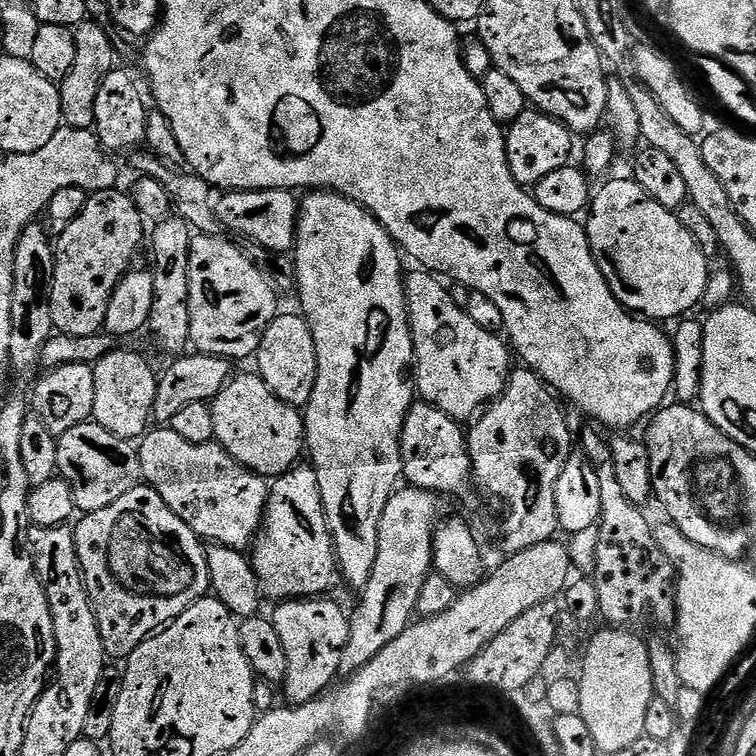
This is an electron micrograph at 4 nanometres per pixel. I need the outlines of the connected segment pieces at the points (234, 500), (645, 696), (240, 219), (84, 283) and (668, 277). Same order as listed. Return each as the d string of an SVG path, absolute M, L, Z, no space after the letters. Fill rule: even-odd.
M156 426L138 444L140 475L147 487L162 494L162 502L209 545L248 550L262 531L270 484L242 466L218 443L186 442L171 426Z
M608 626L603 630L605 632L598 633L584 652L584 669L581 670L580 676L578 675L580 687L578 713L593 734L597 753L615 754L618 750L626 750L626 746L638 742L644 736L646 710L654 695L647 643L643 639L640 641L636 637L639 635L632 630L621 630L616 626Z
M262 188L259 190L228 190L223 193L224 197L218 200L218 215L220 223L225 229L237 232L256 244L261 244L268 252L293 251L296 243L296 225L298 223L298 196L295 191L283 188Z
M109 190L106 192L93 192L88 197L86 206L78 214L78 218L74 218L74 222L70 222L70 226L66 226L64 232L59 233L58 239L55 241L56 265L54 266L54 283L52 284L52 327L57 333L66 336L85 336L86 334L97 334L103 329L104 319L106 318L106 310L110 298L114 294L114 290L118 286L118 282L133 267L132 259L136 256L136 251L140 248L140 243L146 240L146 221L139 212L135 210L127 210L128 212L120 212L120 196L119 191Z
M631 178L612 180L600 189L597 187L590 201L591 212L592 217L586 220L590 250L617 302L629 312L653 322L687 317L691 313L688 311L703 298L708 288L710 262L702 254L698 242L690 238L690 230L682 226L679 215L666 210L666 206L658 206L658 202Z

